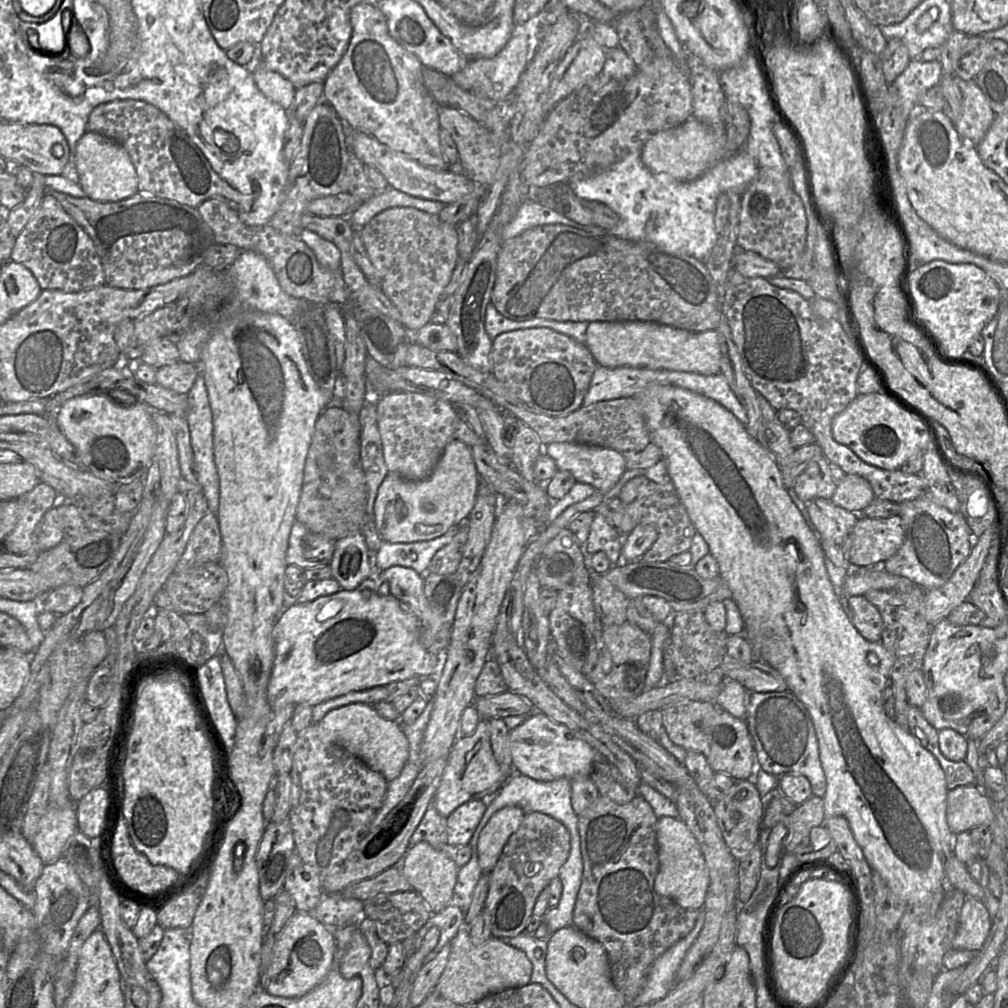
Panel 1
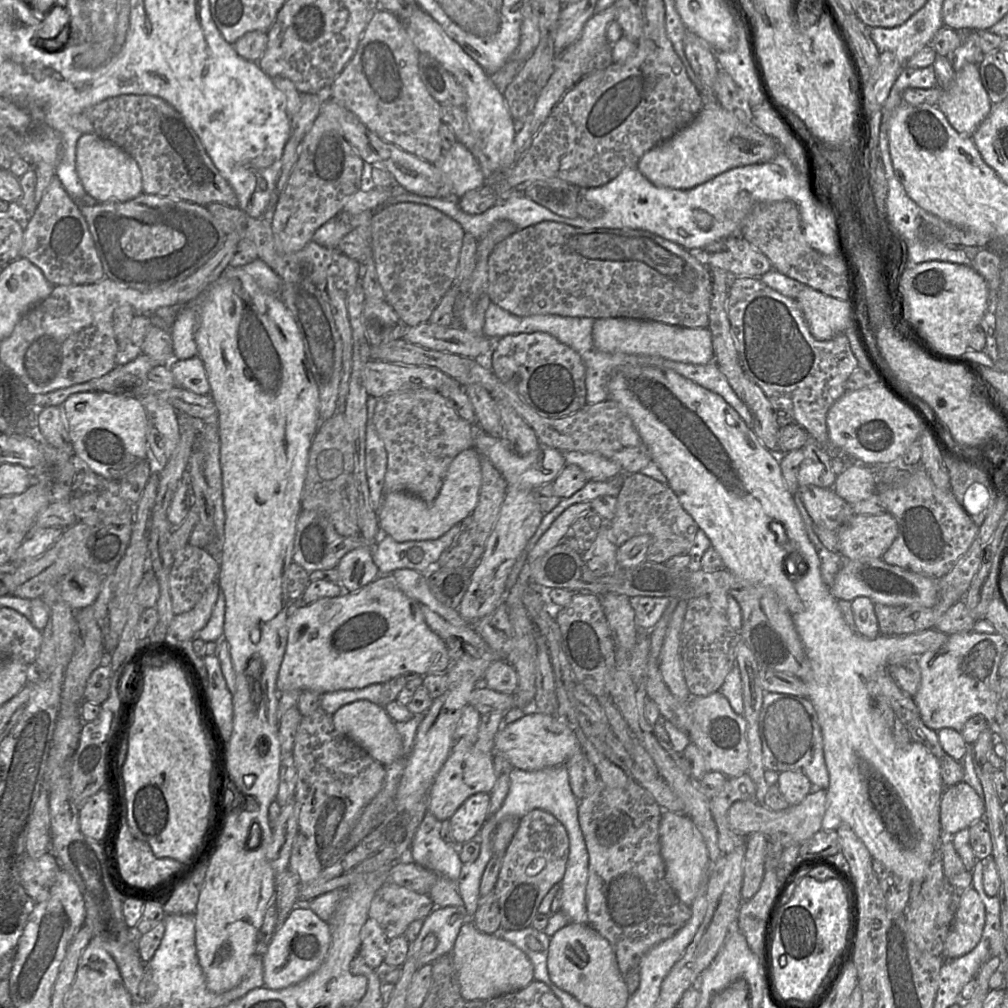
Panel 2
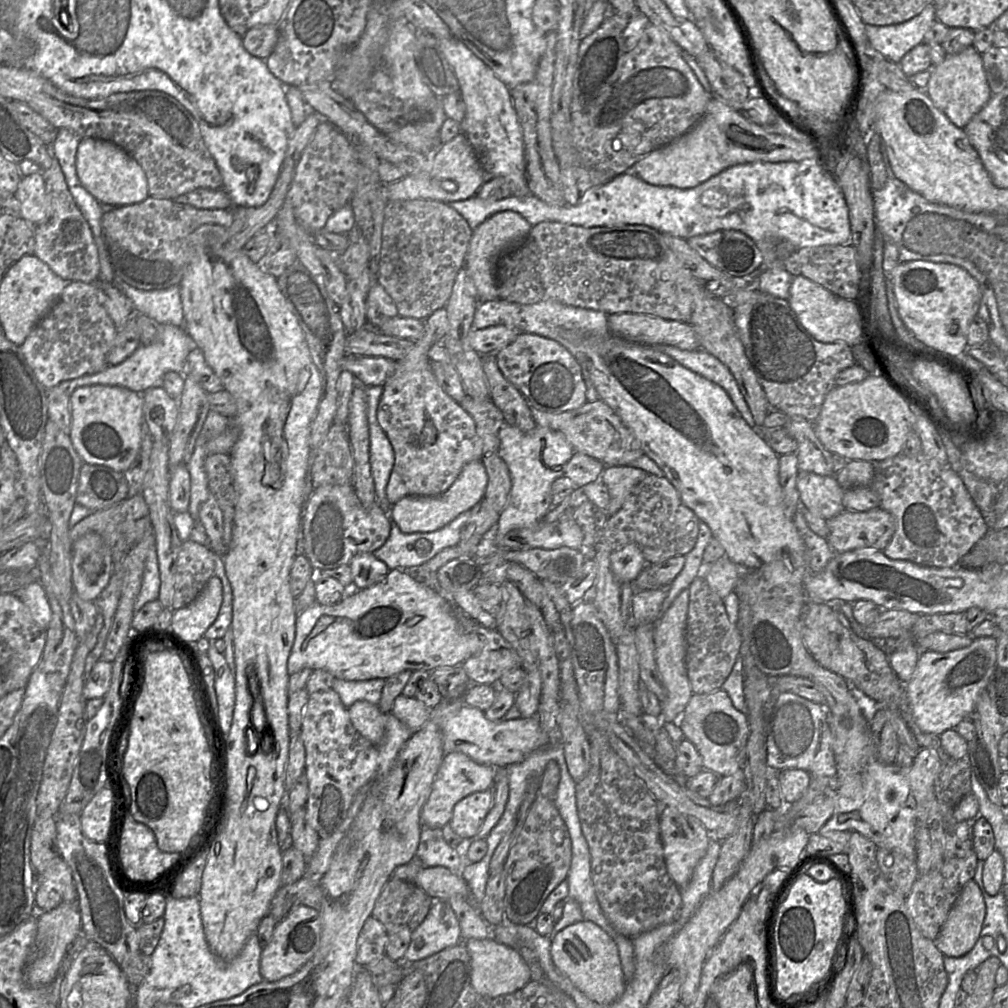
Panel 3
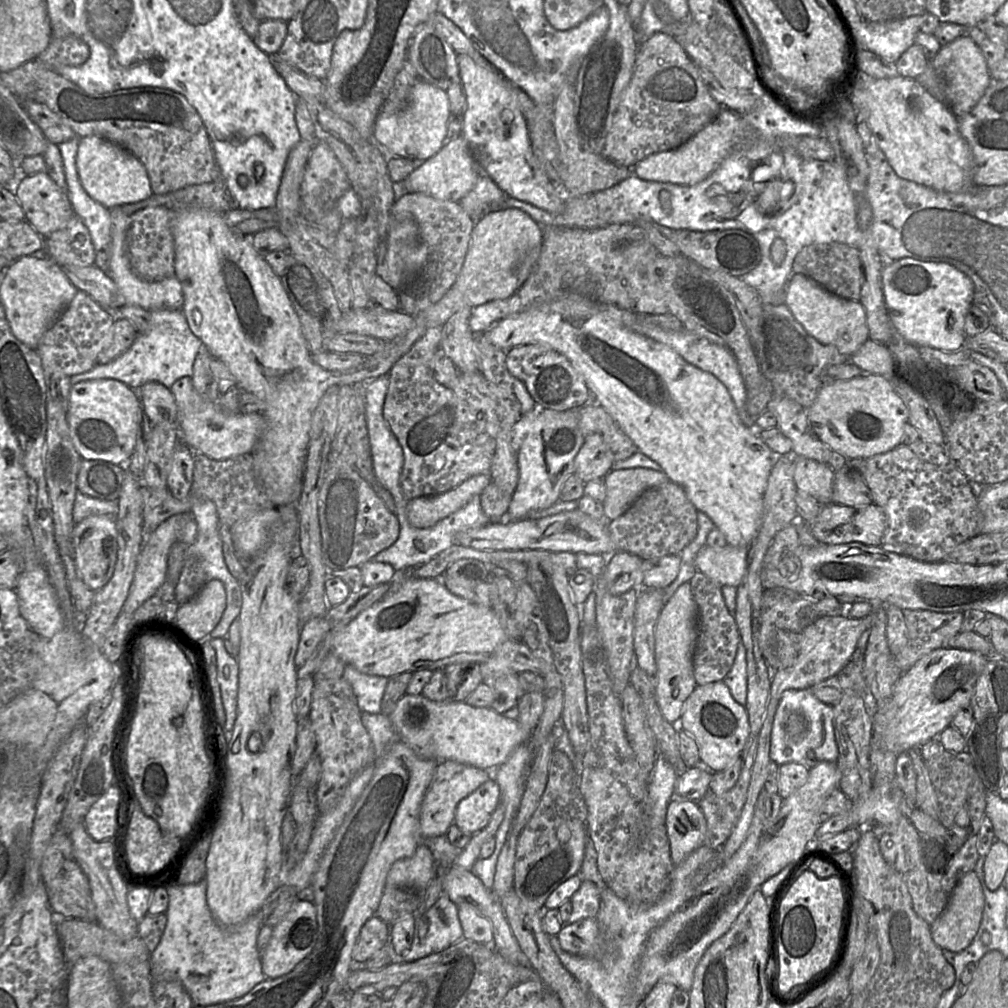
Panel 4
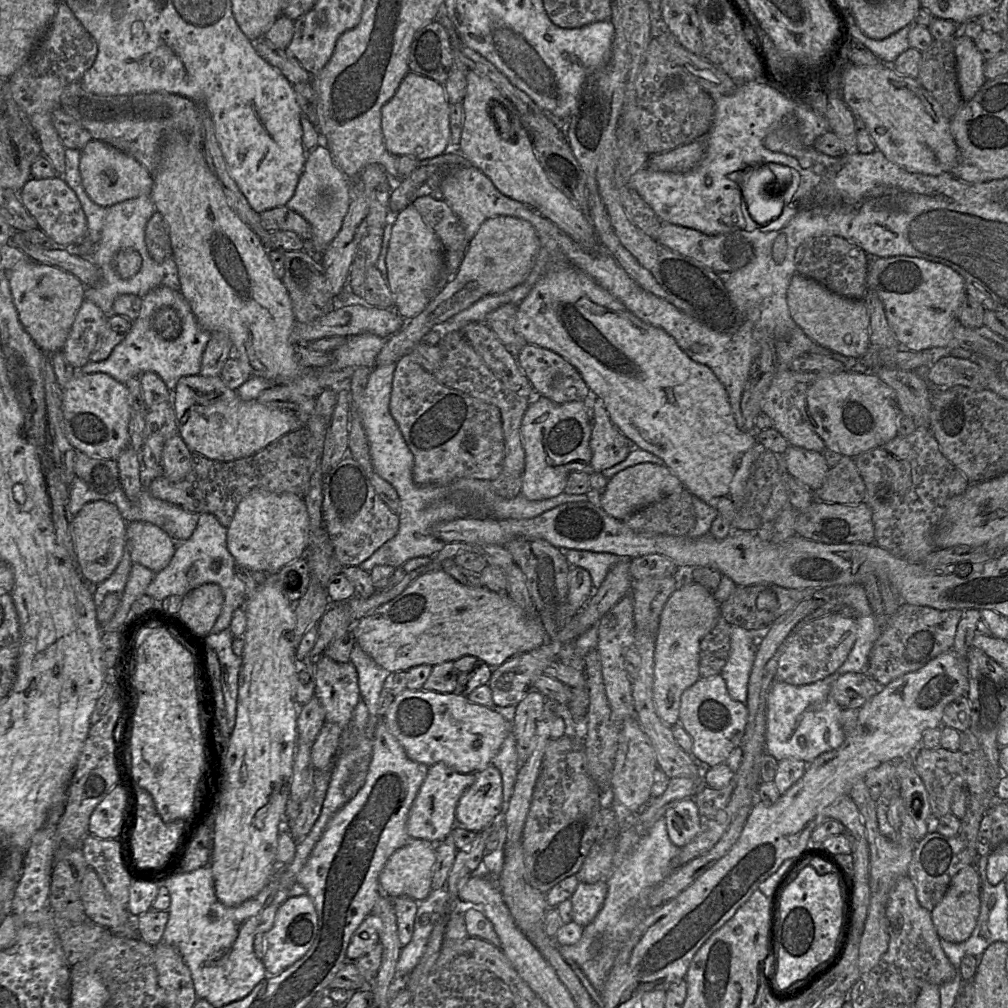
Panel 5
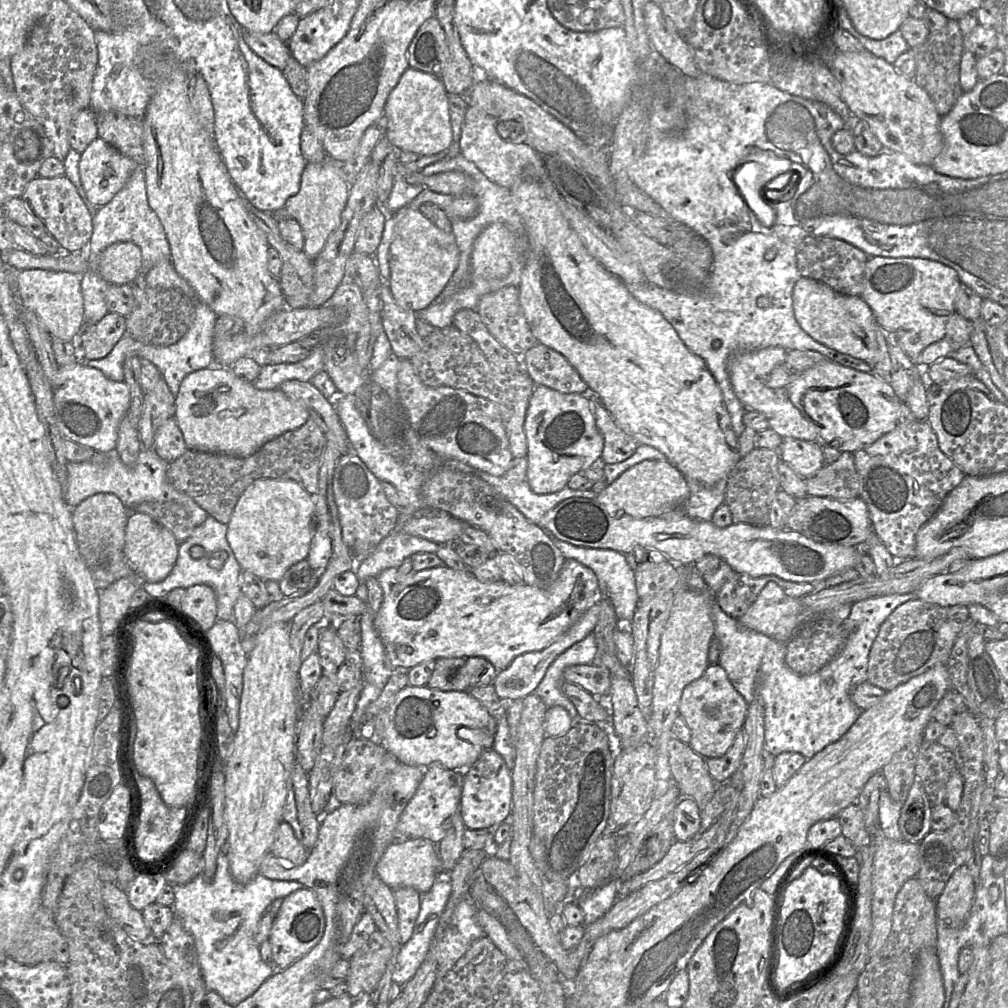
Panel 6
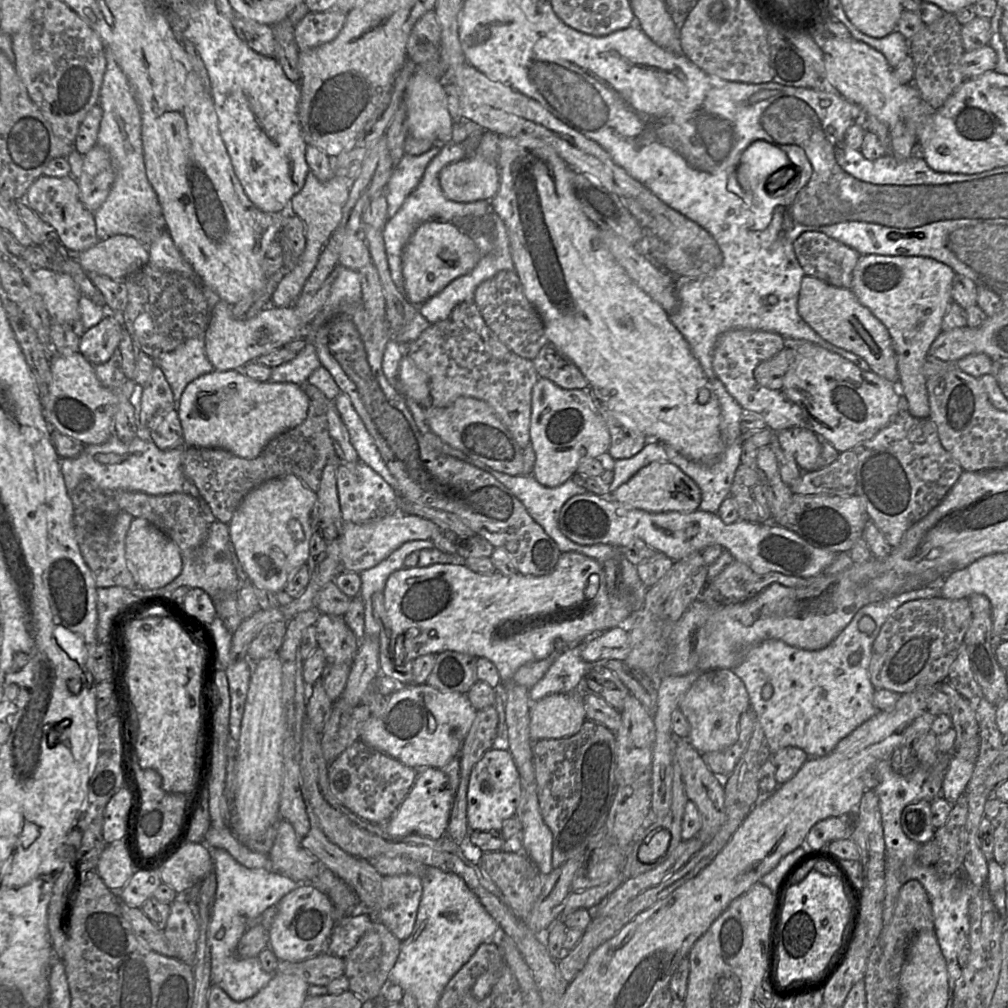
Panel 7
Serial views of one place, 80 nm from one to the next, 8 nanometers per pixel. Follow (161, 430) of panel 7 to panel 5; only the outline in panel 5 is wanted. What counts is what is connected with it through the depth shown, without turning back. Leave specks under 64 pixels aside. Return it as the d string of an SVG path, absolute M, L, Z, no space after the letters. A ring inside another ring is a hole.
M180 434L166 441L162 453L165 477L172 482L182 481L191 467L192 451Z

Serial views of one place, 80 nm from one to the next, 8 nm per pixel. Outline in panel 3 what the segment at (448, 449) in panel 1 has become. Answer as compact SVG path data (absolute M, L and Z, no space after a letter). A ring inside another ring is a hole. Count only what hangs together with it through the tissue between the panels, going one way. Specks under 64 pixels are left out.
M471 461L463 467L447 491L436 497L405 496L390 507L389 517L405 534L428 533L439 530L461 513L476 506L484 497L487 482L488 477L482 461Z

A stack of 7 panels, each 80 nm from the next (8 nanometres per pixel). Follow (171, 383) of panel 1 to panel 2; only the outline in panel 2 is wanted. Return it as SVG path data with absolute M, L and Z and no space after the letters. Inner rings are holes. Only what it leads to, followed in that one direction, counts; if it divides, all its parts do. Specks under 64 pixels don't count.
M198 354L188 359L173 359L167 366L175 378L176 386L195 394L209 394L208 376Z

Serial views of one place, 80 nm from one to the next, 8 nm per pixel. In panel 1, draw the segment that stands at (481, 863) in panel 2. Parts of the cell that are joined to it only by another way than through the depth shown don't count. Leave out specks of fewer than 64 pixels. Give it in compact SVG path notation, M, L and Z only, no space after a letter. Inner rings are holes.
M474 832L469 845L472 848L472 856L467 864L460 867L457 882L454 888L453 899L468 902L468 909L472 902L474 890L483 875L478 859L477 839L481 832Z

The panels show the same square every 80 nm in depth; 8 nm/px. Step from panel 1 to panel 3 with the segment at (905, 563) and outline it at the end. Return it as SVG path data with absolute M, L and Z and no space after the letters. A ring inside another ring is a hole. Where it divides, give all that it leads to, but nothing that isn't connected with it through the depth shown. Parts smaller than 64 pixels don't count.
M921 452L914 456L900 453L871 463L874 465L874 477L870 487L880 500L880 508L891 513L896 522L895 533L882 550L886 557L936 568L957 566L961 558L989 531L980 509L949 462L948 465L941 465Z

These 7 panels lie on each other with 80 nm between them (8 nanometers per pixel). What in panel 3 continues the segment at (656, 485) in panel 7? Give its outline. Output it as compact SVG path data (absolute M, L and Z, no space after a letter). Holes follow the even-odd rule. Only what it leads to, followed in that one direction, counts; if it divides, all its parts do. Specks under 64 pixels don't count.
M606 466L600 481L608 489L610 502L606 509L608 517L614 515L623 505L632 488L649 473L631 466Z

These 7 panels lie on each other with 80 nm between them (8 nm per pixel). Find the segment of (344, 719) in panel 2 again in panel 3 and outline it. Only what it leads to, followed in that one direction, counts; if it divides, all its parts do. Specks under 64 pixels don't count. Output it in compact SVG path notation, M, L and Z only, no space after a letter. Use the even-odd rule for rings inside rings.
M358 701L348 708L354 728L374 746L379 746L385 734L385 713L378 705Z

